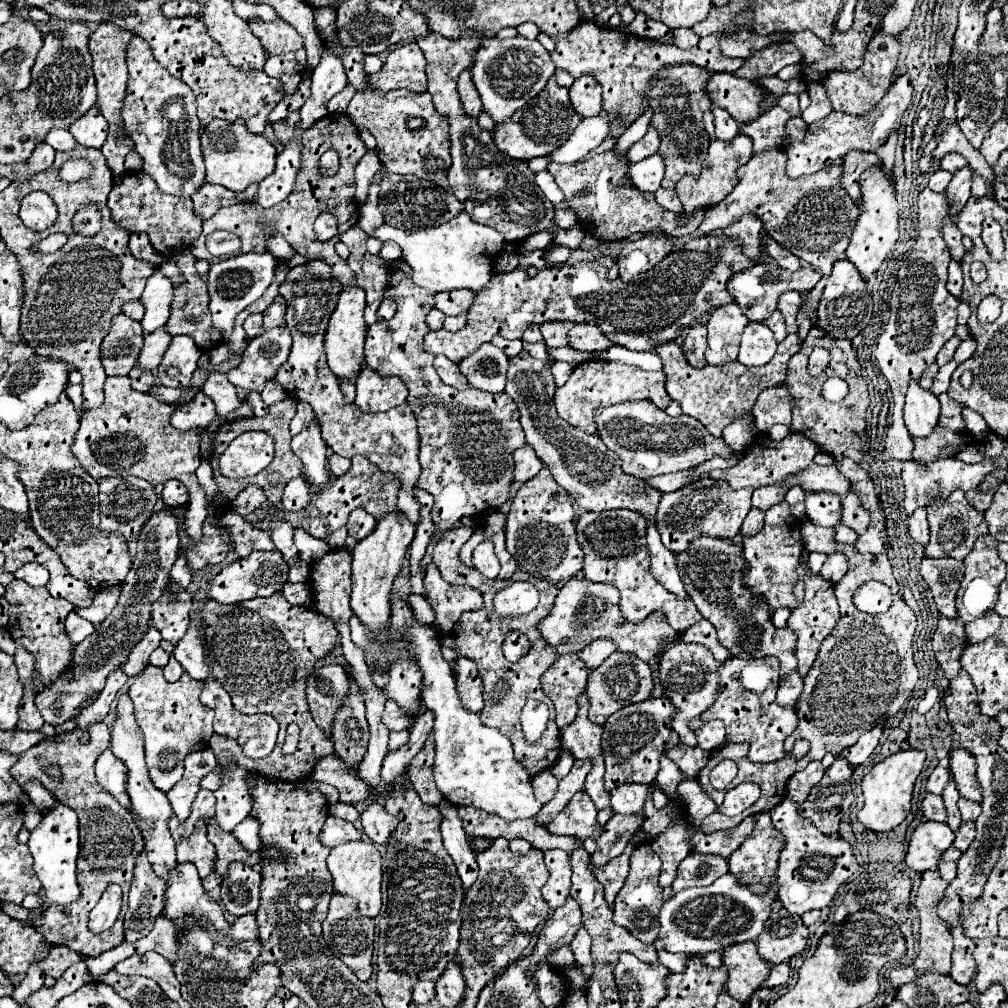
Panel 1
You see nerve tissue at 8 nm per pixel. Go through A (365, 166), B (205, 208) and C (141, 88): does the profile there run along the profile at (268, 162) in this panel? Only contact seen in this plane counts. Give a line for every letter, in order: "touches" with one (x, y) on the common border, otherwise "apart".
A: apart
B: touches (231, 189)
C: touches (203, 155)

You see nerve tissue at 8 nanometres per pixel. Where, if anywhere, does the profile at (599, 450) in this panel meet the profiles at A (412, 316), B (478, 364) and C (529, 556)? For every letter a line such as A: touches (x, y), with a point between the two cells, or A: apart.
A: touches (518, 414)
B: touches (506, 374)
C: touches (558, 483)

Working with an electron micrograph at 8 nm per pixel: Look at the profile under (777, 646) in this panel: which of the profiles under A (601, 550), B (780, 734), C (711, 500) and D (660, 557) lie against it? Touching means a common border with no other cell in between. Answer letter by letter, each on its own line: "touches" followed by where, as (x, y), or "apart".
A: touches (695, 606)
B: touches (762, 657)
C: touches (707, 535)
D: touches (679, 575)

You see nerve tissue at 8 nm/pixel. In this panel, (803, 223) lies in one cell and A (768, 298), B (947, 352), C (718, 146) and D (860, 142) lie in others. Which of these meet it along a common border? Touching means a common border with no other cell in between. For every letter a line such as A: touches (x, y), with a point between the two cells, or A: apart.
A: touches (814, 269)
B: apart
C: touches (734, 185)
D: touches (802, 175)

